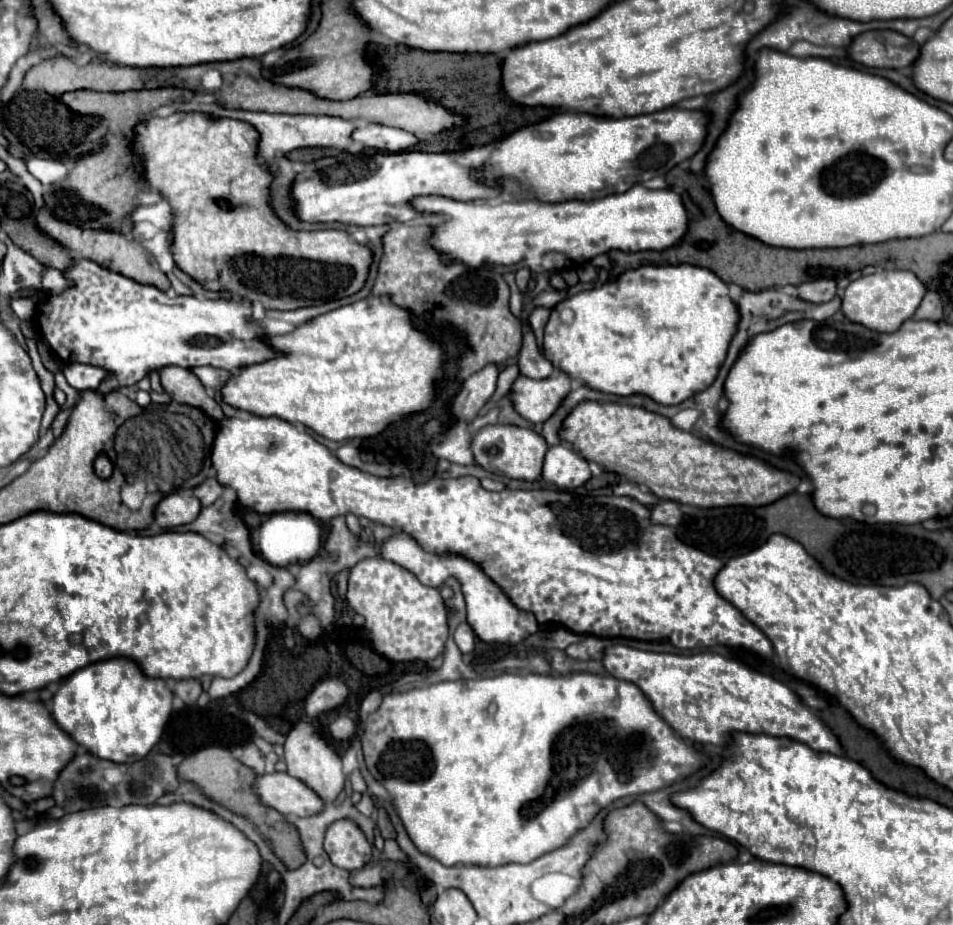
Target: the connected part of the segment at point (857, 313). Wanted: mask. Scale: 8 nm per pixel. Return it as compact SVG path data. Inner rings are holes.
M882 270L872 276L862 276L848 284L842 296L842 312L852 322L858 322L870 330L896 332L908 318L914 316L926 294L924 282L908 270Z

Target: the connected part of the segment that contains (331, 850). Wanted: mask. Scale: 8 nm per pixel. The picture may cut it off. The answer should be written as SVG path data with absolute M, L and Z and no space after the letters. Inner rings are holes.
M350 818L336 820L326 832L326 852L334 866L344 870L364 868L372 858L372 846L366 840L364 832Z

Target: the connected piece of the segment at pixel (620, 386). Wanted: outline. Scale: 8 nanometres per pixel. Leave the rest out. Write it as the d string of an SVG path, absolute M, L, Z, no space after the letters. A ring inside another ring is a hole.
M690 264L642 266L624 272L616 282L584 290L556 304L544 330L542 350L558 370L566 370L572 378L580 378L600 392L616 396L646 394L660 404L680 404L714 382L730 340L738 330L738 322L738 304L728 296L728 286L714 272ZM562 308L574 312L572 324L560 320Z

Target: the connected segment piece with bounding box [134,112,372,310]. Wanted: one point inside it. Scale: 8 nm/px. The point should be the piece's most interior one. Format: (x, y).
(226, 236)

